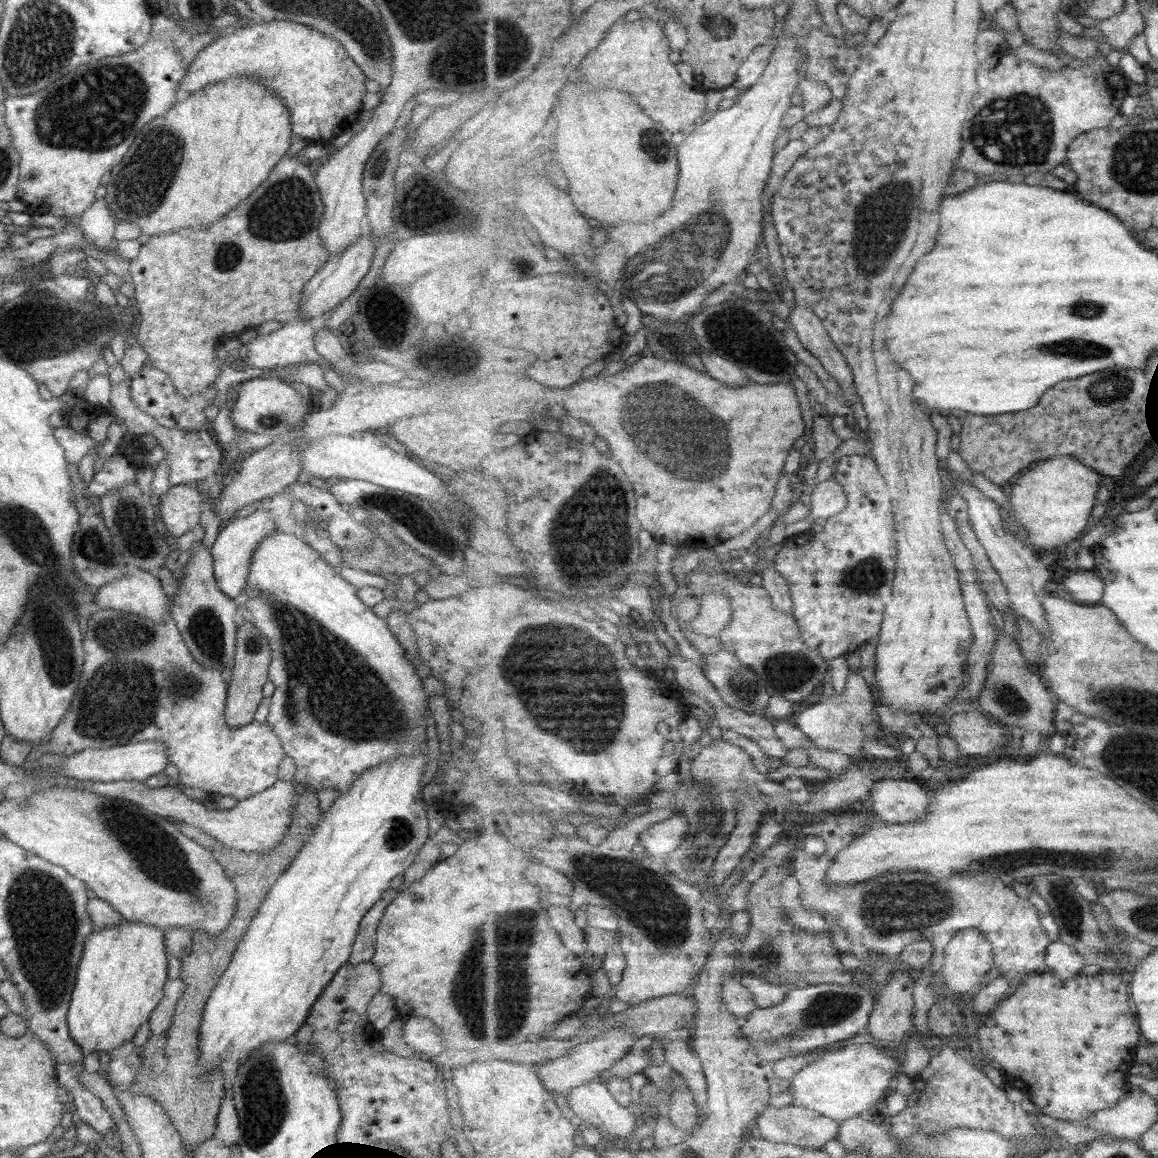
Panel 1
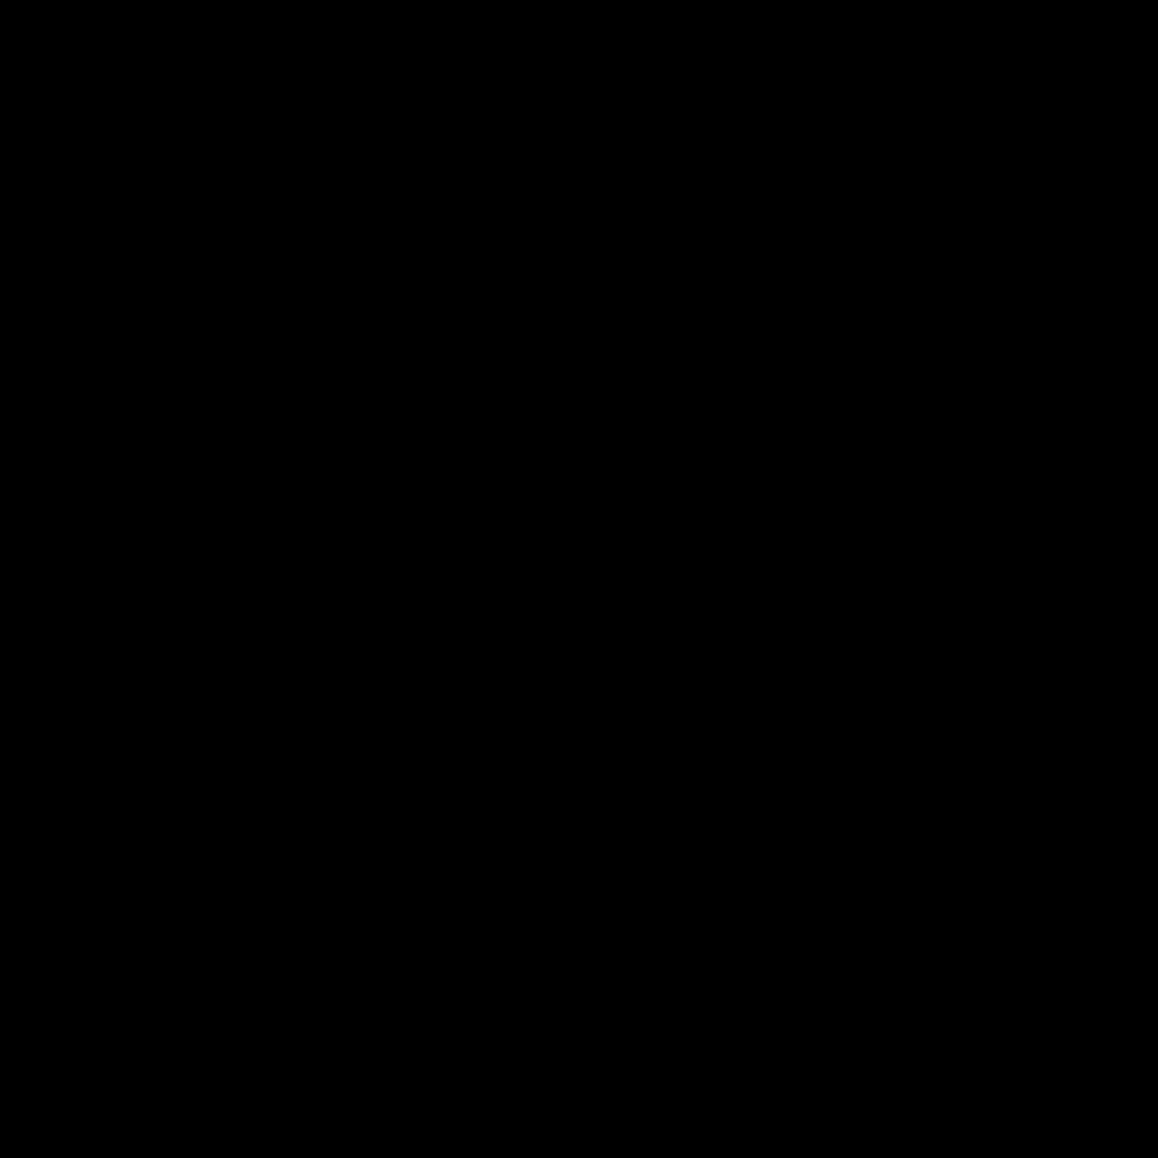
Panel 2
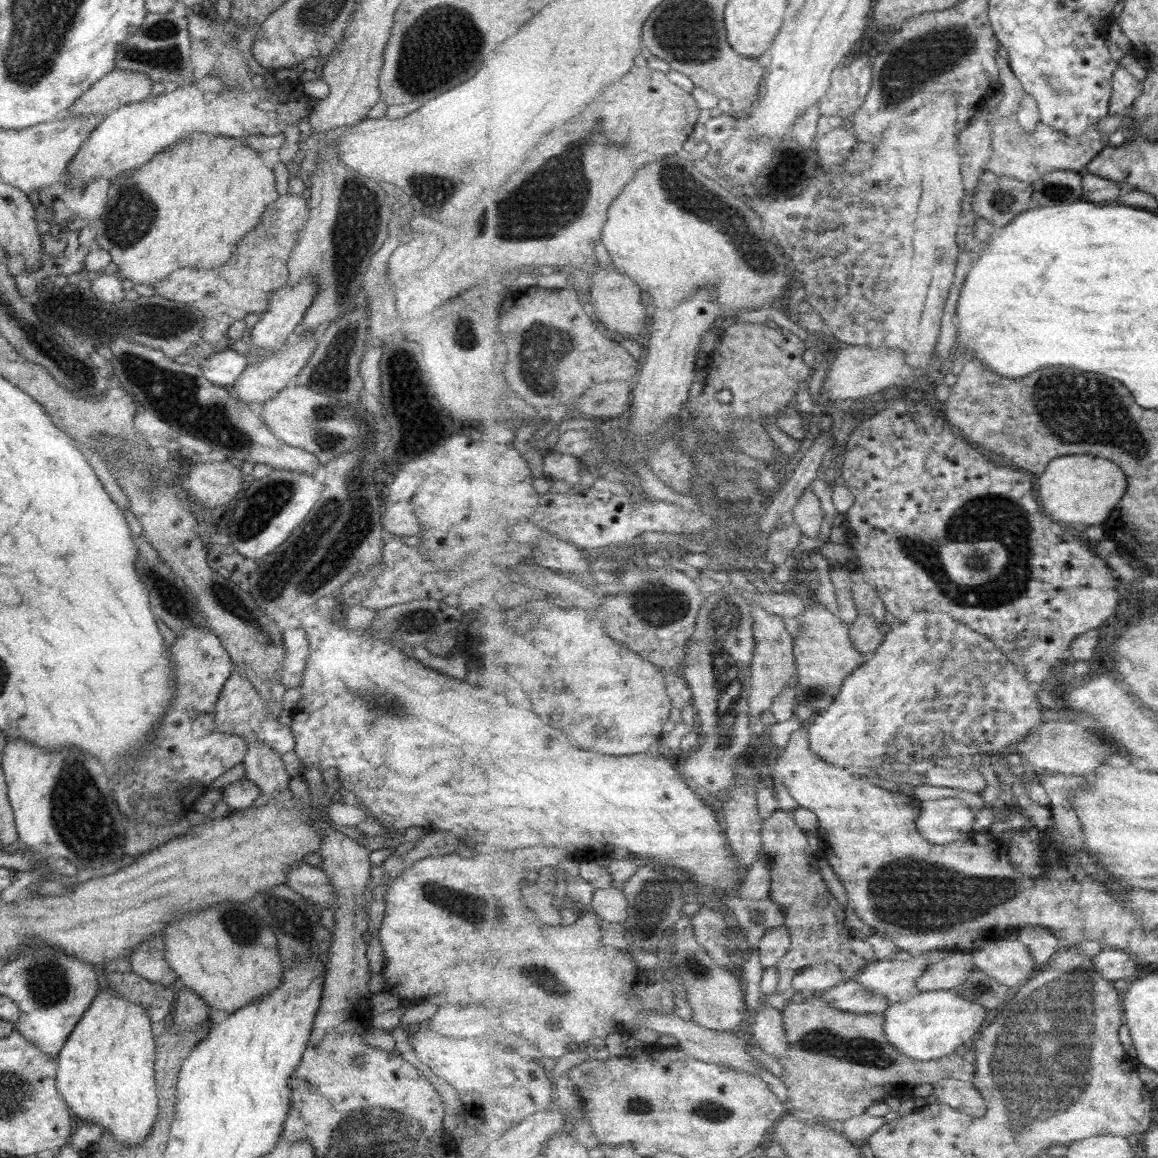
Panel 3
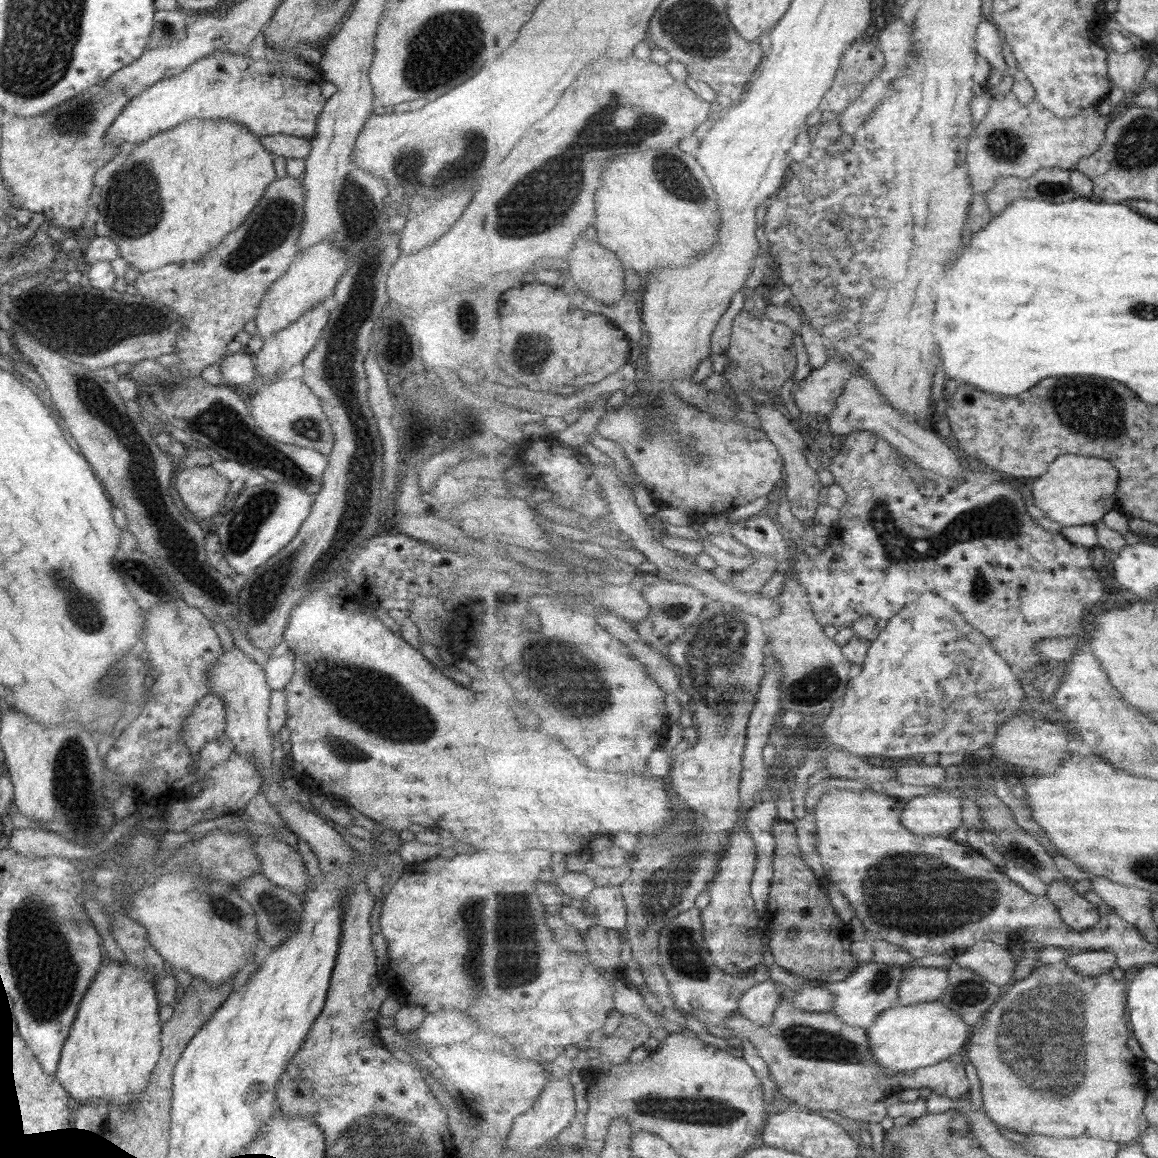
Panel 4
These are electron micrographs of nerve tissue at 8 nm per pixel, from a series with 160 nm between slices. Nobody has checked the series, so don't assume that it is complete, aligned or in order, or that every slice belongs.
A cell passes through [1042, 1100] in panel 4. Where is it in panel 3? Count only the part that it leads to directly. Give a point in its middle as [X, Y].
[1051, 1065]

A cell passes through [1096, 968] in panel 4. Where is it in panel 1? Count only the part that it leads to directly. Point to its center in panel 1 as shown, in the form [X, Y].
[1063, 959]

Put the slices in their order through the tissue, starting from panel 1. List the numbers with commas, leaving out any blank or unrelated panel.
1, 4, 3

